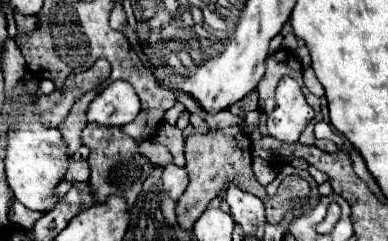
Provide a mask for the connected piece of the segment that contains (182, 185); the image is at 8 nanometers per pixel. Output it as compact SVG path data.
M170 163L164 167L162 183L164 183L164 191L168 193L168 197L172 201L178 201L188 187L188 175L186 175L184 167L176 167L174 163Z

